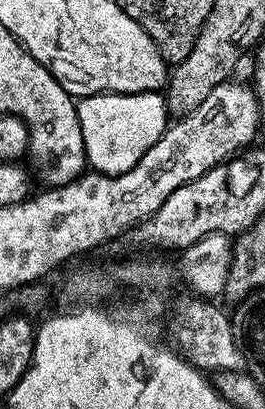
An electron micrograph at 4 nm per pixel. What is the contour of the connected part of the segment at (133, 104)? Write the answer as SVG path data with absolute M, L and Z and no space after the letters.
M162 92L94 93L76 104L86 164L94 172L115 177L129 171L157 143L169 124L167 102Z

